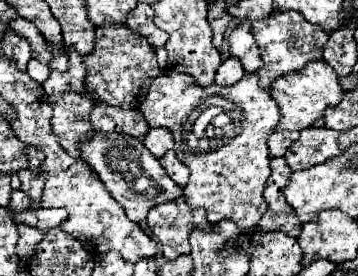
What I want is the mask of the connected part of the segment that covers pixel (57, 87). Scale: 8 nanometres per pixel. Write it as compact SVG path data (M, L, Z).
M66 47L68 57L70 57L70 69L66 73L50 73L48 81L42 85L46 95L54 93L82 93L84 89L84 77L86 77L86 67L82 63L82 57L74 53L74 49Z

